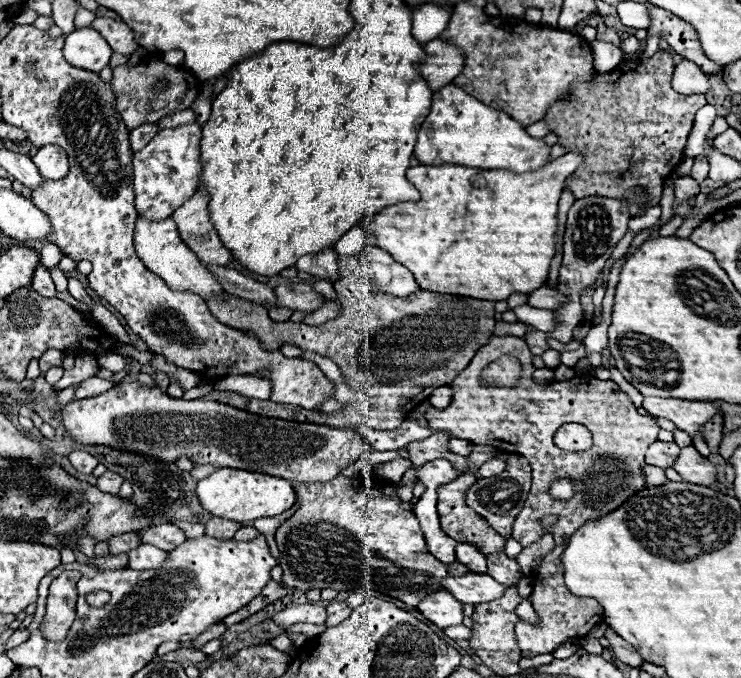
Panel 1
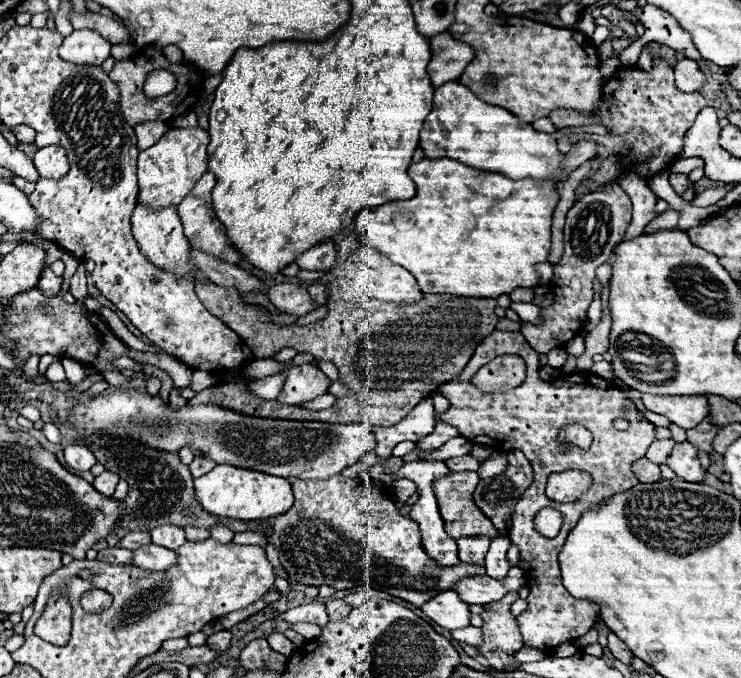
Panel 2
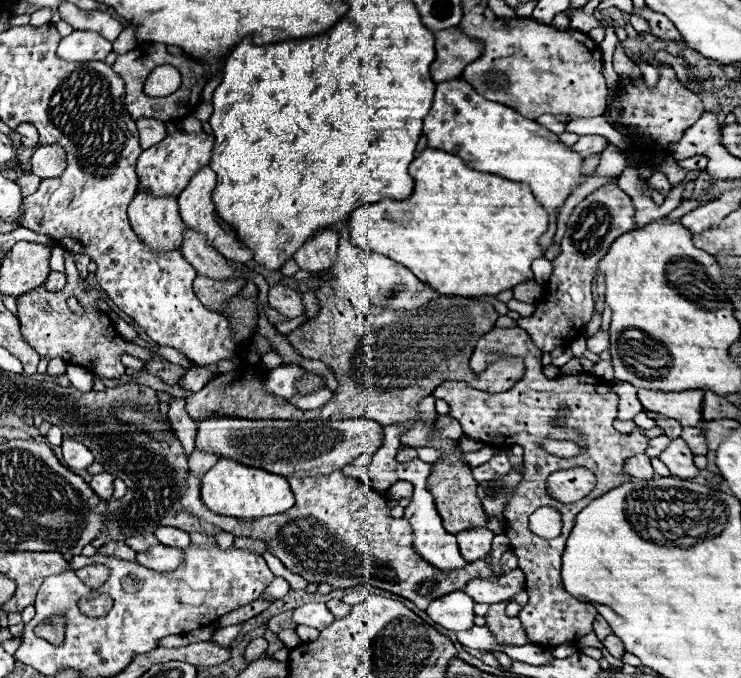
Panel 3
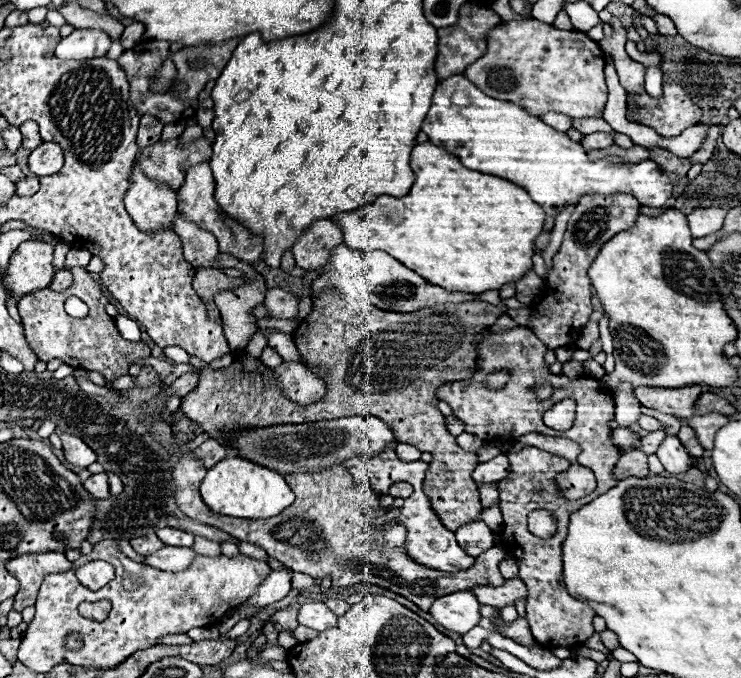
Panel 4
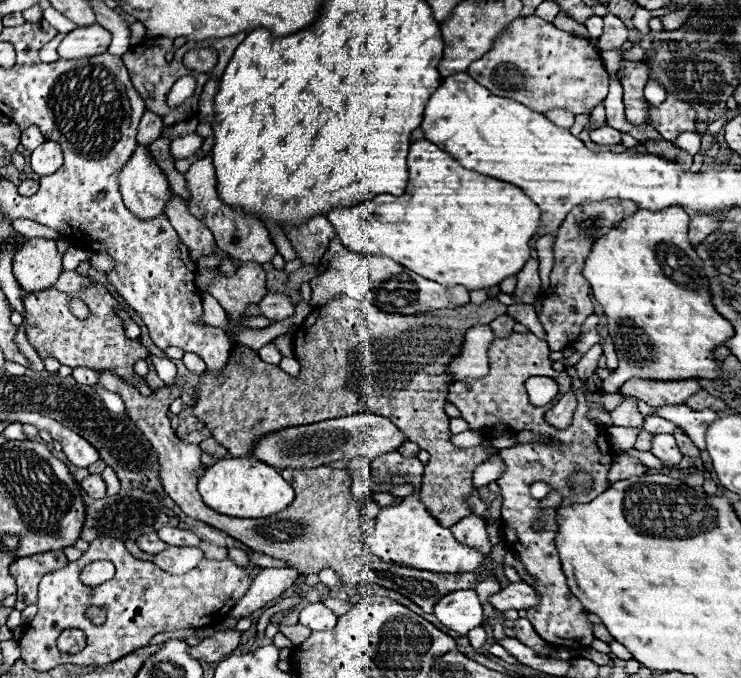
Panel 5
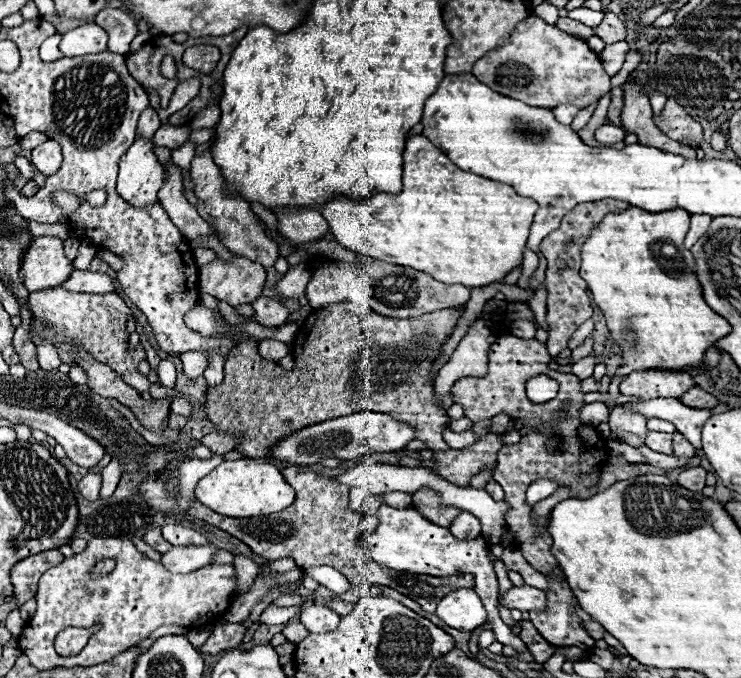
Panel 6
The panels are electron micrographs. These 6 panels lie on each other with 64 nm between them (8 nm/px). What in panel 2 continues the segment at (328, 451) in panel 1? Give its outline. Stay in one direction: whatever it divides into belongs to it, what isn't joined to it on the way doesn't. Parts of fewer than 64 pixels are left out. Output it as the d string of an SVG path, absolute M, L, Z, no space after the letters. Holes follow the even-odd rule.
M124 390L110 396L96 396L94 400L80 404L74 408L70 416L70 424L82 432L82 436L90 434L108 434L120 438L134 438L144 444L152 444L152 448L160 448L166 452L176 452L186 444L192 446L196 458L210 458L216 464L234 464L238 468L260 470L274 476L294 476L302 480L324 480L328 476L340 474L346 466L356 464L366 452L374 450L376 438L370 422L362 424L330 424L330 422L298 422L298 420L274 420L274 418L254 418L242 416L238 412L220 408L220 406L182 406L180 410L172 410L168 404L162 404L158 396L142 394L136 390Z

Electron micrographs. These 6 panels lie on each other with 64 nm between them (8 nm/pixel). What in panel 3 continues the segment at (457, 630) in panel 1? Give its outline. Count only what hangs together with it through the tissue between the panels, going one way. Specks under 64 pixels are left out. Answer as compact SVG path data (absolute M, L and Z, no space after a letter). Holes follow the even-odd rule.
M474 626L466 632L460 632L458 640L466 648L478 648L478 650L502 650L502 646L506 646L506 644L500 644L496 636L488 632L486 626Z

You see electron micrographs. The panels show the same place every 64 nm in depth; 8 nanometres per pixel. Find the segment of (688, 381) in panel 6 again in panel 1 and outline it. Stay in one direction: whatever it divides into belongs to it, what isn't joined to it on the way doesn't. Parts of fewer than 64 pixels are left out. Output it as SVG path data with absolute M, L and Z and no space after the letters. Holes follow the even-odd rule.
M646 396L644 408L652 416L668 418L670 422L674 422L680 430L688 434L696 434L702 428L702 424L706 424L718 412L718 408L712 402L656 398L656 396Z

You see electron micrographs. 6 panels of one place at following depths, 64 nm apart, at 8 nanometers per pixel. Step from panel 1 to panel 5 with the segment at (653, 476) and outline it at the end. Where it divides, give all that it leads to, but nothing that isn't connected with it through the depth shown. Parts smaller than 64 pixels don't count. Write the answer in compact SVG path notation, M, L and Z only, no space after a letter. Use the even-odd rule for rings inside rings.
M616 454L614 456L614 464L608 470L608 482L614 484L618 480L630 478L630 476L642 476L646 474L646 466L640 464L638 460L626 456L626 454Z

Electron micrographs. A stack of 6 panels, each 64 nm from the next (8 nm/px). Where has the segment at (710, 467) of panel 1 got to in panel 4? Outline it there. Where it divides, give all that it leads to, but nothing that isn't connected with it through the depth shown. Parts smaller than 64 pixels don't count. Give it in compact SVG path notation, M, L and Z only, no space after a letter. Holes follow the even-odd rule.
M666 436L666 440L660 444L656 456L664 464L664 468L672 474L682 474L690 468L690 454L684 450L680 440L676 436Z

